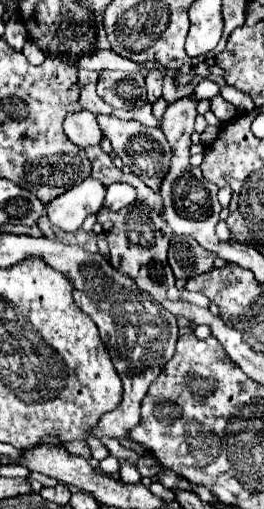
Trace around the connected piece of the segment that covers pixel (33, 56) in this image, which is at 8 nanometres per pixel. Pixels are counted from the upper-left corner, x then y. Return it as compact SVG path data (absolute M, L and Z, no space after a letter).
M26 41L22 53L26 55L26 59L28 59L32 65L42 65L44 59L46 59L46 55L44 55L44 53L36 47L36 43L32 43L32 41Z

